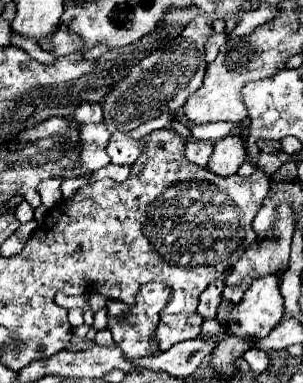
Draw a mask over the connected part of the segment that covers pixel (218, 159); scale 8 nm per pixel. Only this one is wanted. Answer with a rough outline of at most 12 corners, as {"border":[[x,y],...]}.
{"border":[[229,134],[215,142],[207,168],[235,174],[247,154],[243,138]]}

